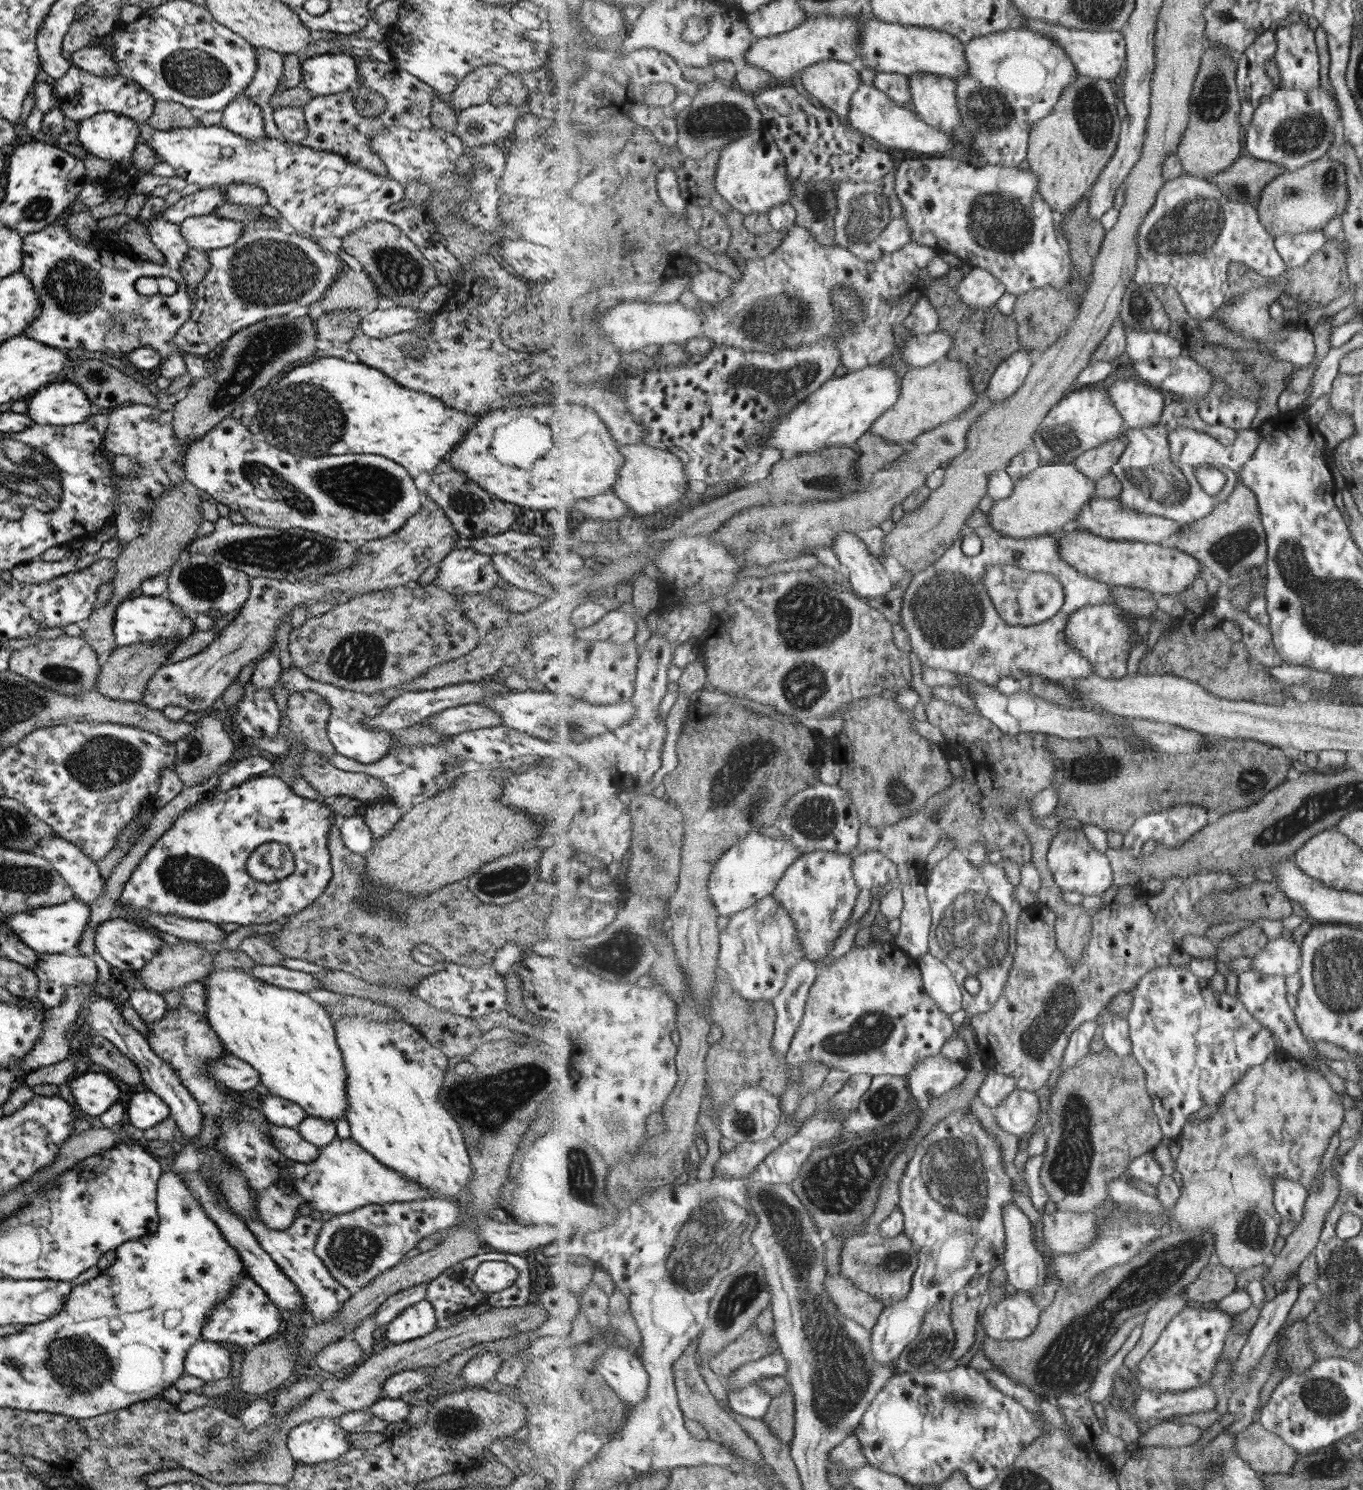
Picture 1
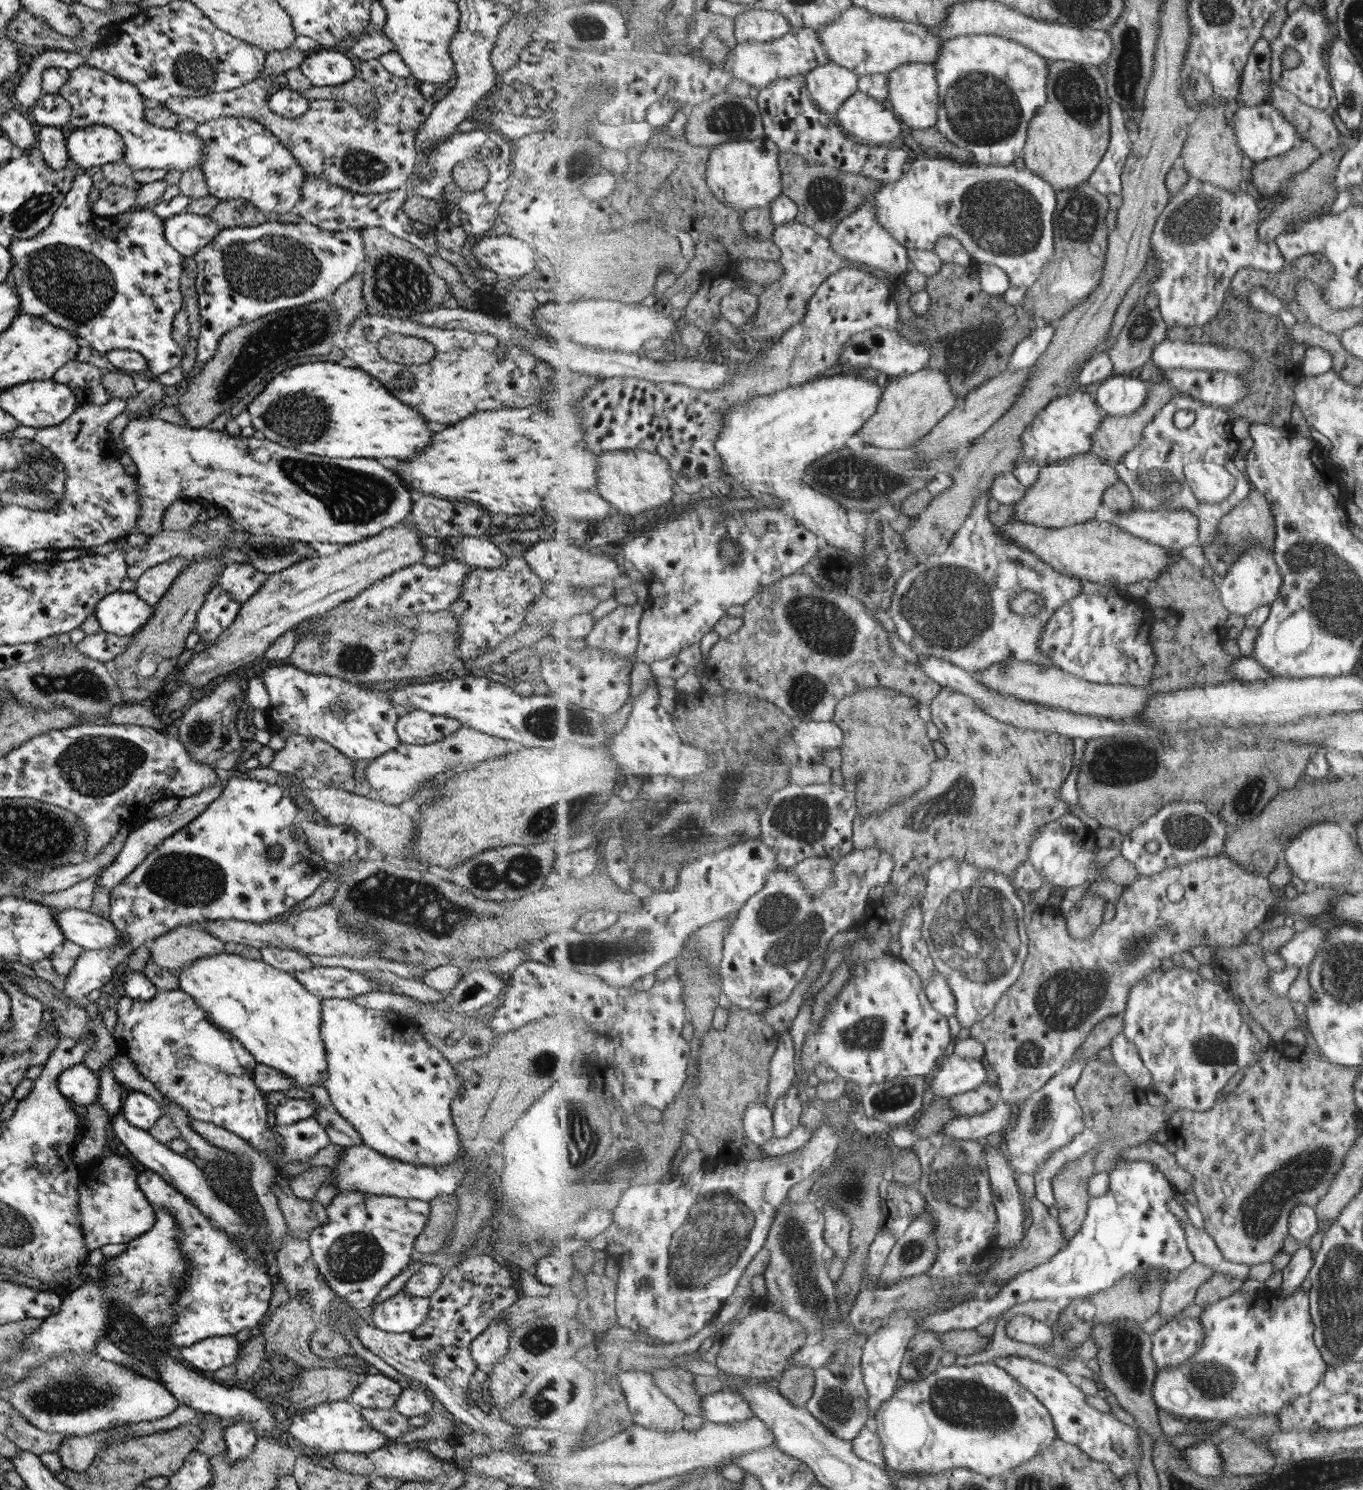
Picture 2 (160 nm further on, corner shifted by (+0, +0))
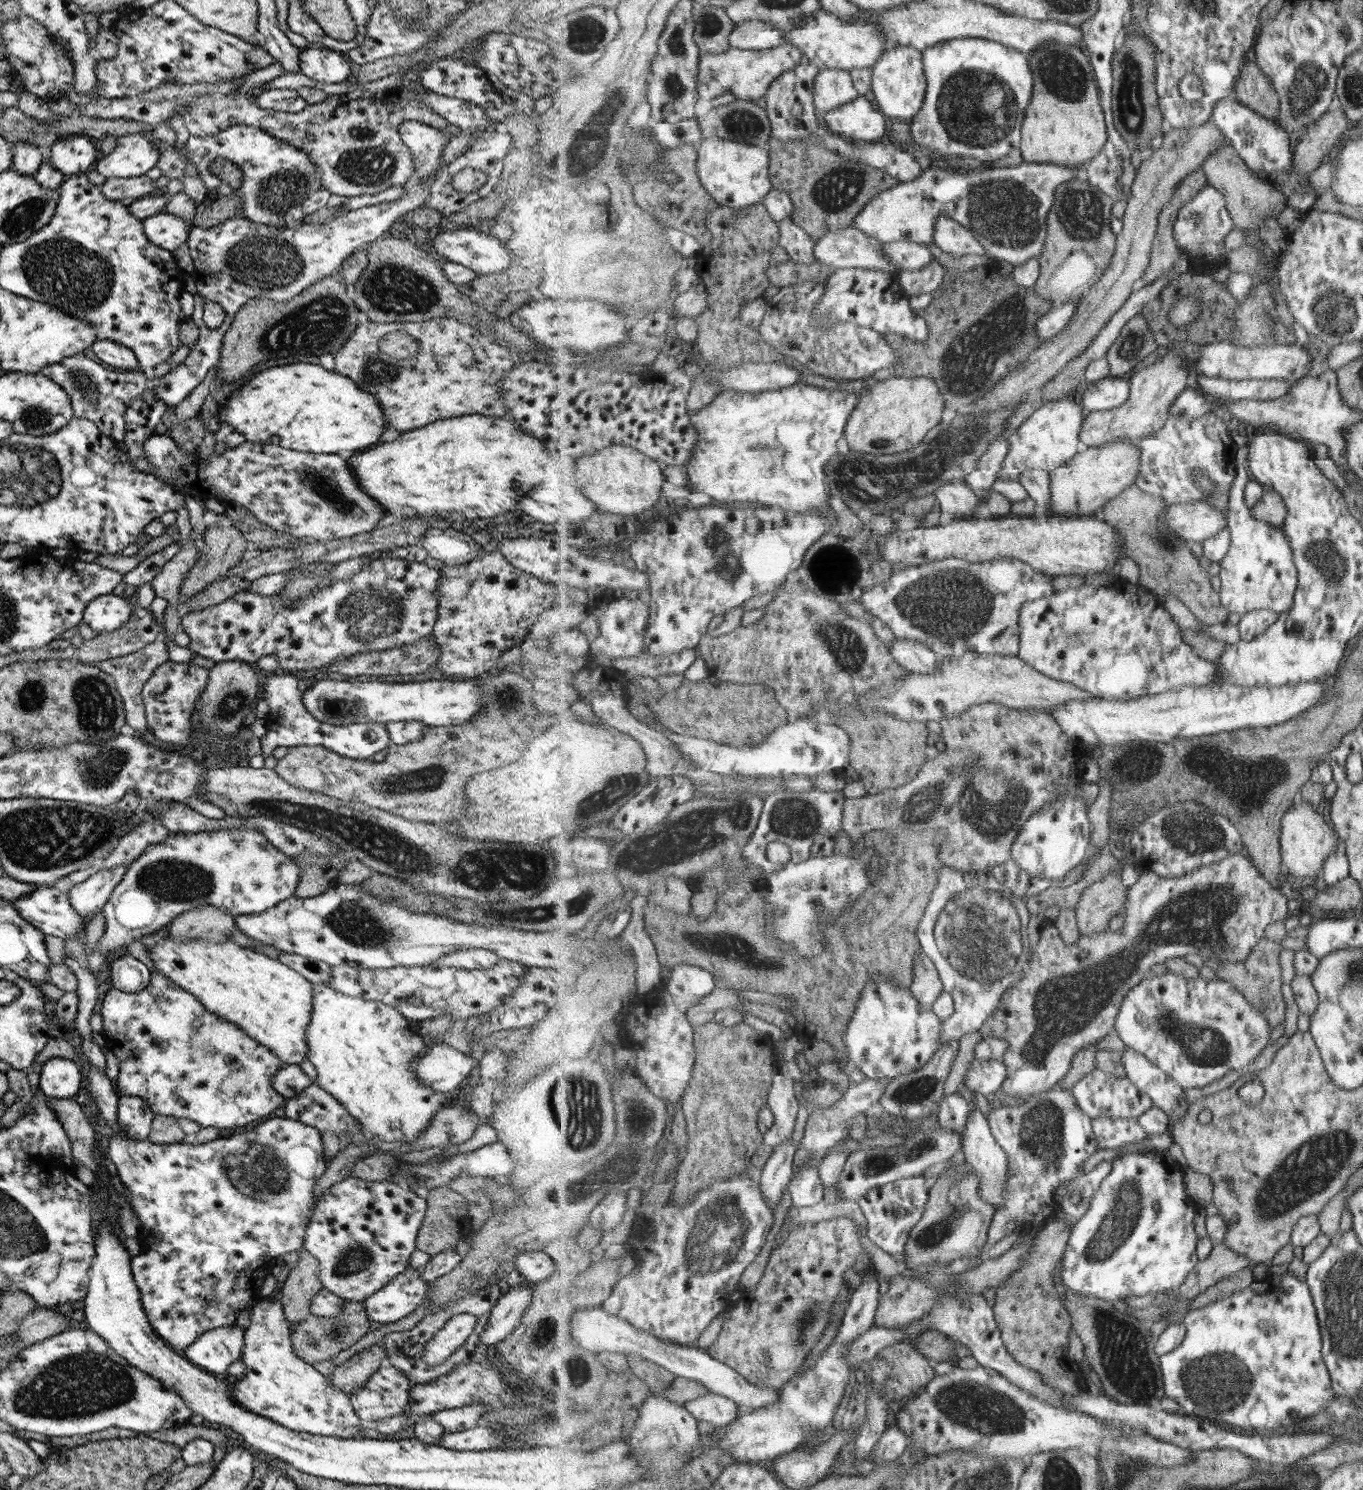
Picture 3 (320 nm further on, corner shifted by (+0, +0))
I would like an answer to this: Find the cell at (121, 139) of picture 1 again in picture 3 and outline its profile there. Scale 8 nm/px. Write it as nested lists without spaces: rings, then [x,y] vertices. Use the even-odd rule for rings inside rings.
[[[83,135],[69,136],[44,149],[48,163],[66,176],[83,174],[99,156],[98,144]]]

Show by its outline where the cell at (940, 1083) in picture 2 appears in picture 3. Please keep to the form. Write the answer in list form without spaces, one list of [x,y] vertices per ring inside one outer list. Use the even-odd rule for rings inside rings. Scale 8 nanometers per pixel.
[[[975,1058],[963,1076],[965,1083],[973,1092],[982,1095],[993,1094],[1003,1088],[1008,1075],[1008,1064],[1003,1059],[981,1061]]]

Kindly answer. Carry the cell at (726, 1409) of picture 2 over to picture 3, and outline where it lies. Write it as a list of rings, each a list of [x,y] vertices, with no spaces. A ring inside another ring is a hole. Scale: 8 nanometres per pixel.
[[[710,1393],[686,1403],[686,1408],[697,1421],[711,1423],[715,1428],[725,1428],[741,1414],[740,1407],[731,1398]]]

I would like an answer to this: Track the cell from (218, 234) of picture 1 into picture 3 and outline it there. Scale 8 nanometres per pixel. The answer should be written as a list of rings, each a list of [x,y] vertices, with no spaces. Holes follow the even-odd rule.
[[[157,213],[141,219],[142,231],[151,244],[173,251],[185,243],[193,224],[169,213]]]

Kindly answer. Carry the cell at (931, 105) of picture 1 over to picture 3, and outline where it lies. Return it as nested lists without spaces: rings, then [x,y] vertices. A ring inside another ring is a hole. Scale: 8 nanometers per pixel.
[[[892,46],[880,56],[872,69],[872,94],[878,108],[887,118],[900,118],[907,124],[920,114],[927,96],[928,77],[924,71],[924,55],[921,50],[909,46]]]

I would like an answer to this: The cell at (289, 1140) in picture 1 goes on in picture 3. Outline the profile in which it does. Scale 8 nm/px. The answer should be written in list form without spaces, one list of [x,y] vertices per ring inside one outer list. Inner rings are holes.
[[[158,971],[150,972],[143,990],[132,993],[113,987],[107,990],[99,1014],[105,1050],[112,1052],[119,1063],[116,1092],[120,1096],[142,1098],[154,1115],[186,1118],[201,1127],[214,1126],[221,1133],[227,1133],[251,1124],[253,1120],[265,1118],[286,1103],[286,1099],[277,1094],[271,1084],[272,1076],[285,1063],[233,1023],[207,1012],[191,994]]]

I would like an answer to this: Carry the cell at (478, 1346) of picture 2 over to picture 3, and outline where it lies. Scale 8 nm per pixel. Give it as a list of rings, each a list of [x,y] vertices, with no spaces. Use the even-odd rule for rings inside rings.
[[[523,1285],[504,1289],[503,1294],[490,1308],[488,1321],[480,1335],[480,1342],[485,1348],[497,1345],[522,1317],[523,1311],[532,1299],[532,1290]]]

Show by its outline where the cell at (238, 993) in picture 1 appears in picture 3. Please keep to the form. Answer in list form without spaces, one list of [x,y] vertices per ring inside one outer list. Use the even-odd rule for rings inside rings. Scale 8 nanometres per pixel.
[[[165,937],[146,951],[154,968],[161,975],[191,994],[207,1012],[233,1023],[253,1040],[273,1051],[282,1063],[298,1065],[306,1059],[308,1046],[305,1044],[305,1027],[311,1013],[312,983],[298,972],[277,959],[243,948],[230,940],[217,943],[207,940],[173,940]]]

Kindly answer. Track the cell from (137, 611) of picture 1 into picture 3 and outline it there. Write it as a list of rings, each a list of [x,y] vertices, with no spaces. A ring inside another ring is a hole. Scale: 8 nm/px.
[[[102,594],[91,599],[82,612],[82,622],[91,630],[111,632],[119,628],[131,614],[127,596]]]

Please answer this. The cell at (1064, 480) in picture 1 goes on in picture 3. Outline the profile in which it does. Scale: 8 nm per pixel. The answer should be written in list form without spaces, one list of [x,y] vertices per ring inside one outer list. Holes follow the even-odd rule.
[[[1125,440],[1099,447],[1083,447],[1067,464],[1050,472],[1052,499],[1049,516],[1073,516],[1075,519],[1090,517],[1130,487],[1141,468],[1141,448],[1137,441]]]

